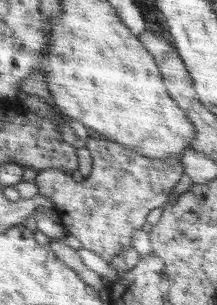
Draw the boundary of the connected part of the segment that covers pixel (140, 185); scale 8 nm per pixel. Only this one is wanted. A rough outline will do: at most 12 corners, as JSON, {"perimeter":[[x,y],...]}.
{"perimeter":[[88,137],[91,173],[35,177],[59,223],[107,262],[184,173]]}

